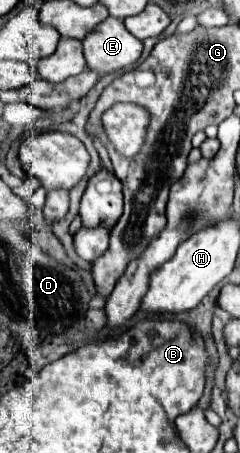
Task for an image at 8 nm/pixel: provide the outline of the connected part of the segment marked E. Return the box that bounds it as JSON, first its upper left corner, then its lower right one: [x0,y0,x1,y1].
[82,16,142,76]

